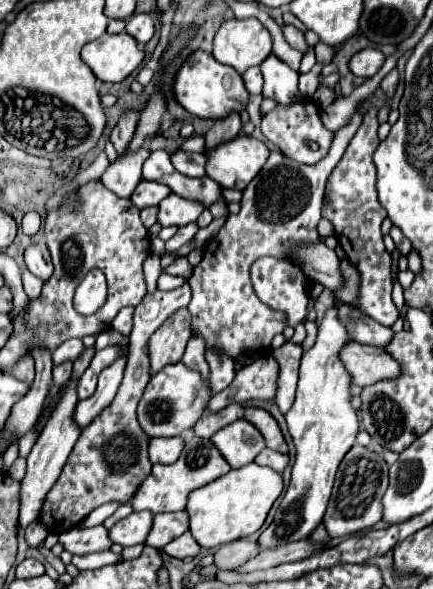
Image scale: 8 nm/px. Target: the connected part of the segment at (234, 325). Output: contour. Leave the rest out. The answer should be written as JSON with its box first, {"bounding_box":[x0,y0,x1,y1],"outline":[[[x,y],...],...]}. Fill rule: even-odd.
{"bounding_box":[188,111,362,357],"outline":[[[354,111],[350,121],[334,133],[334,143],[330,145],[328,155],[316,165],[304,165],[288,159],[280,151],[272,151],[262,171],[242,193],[238,215],[228,215],[218,235],[206,243],[204,257],[188,279],[192,289],[192,301],[188,305],[192,333],[202,333],[206,347],[220,347],[232,357],[238,357],[244,349],[268,351],[272,337],[284,331],[286,315],[280,315],[258,301],[250,283],[250,265],[262,255],[288,259],[288,247],[320,239],[316,223],[322,219],[320,211],[324,205],[326,179],[344,155],[360,123],[362,113]]]}

